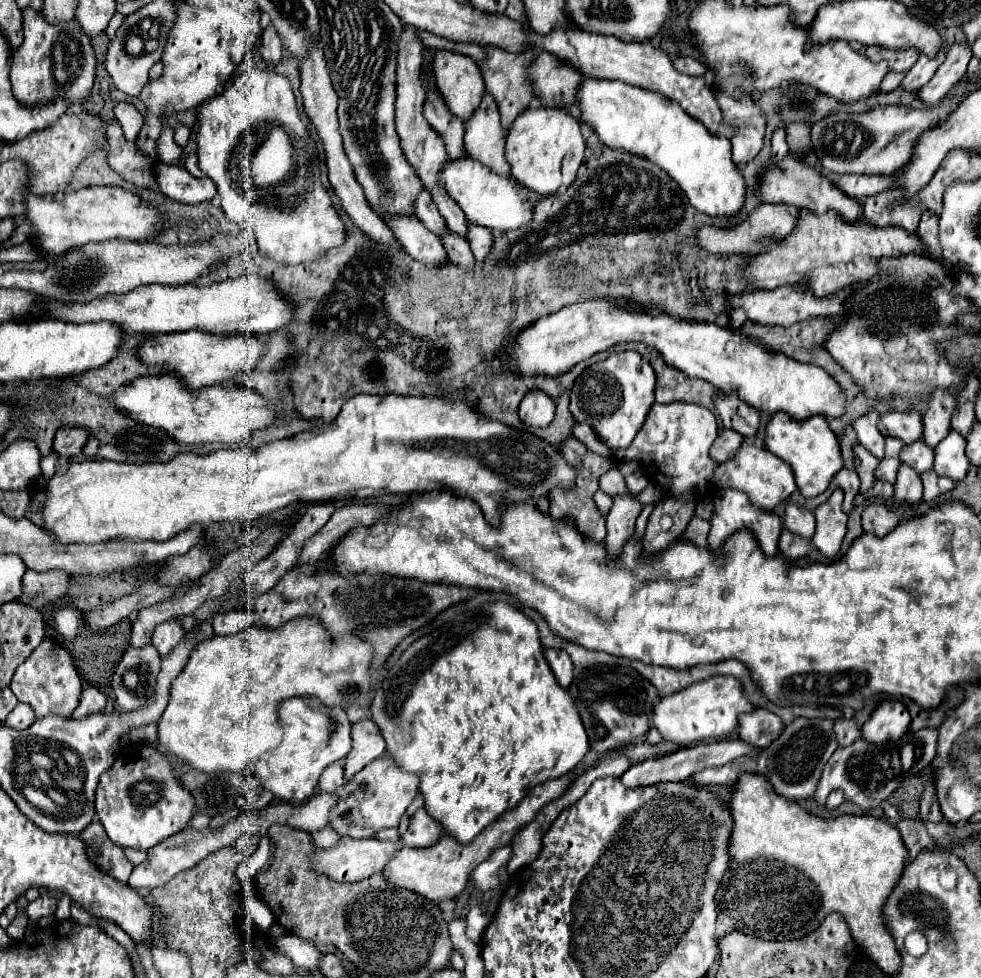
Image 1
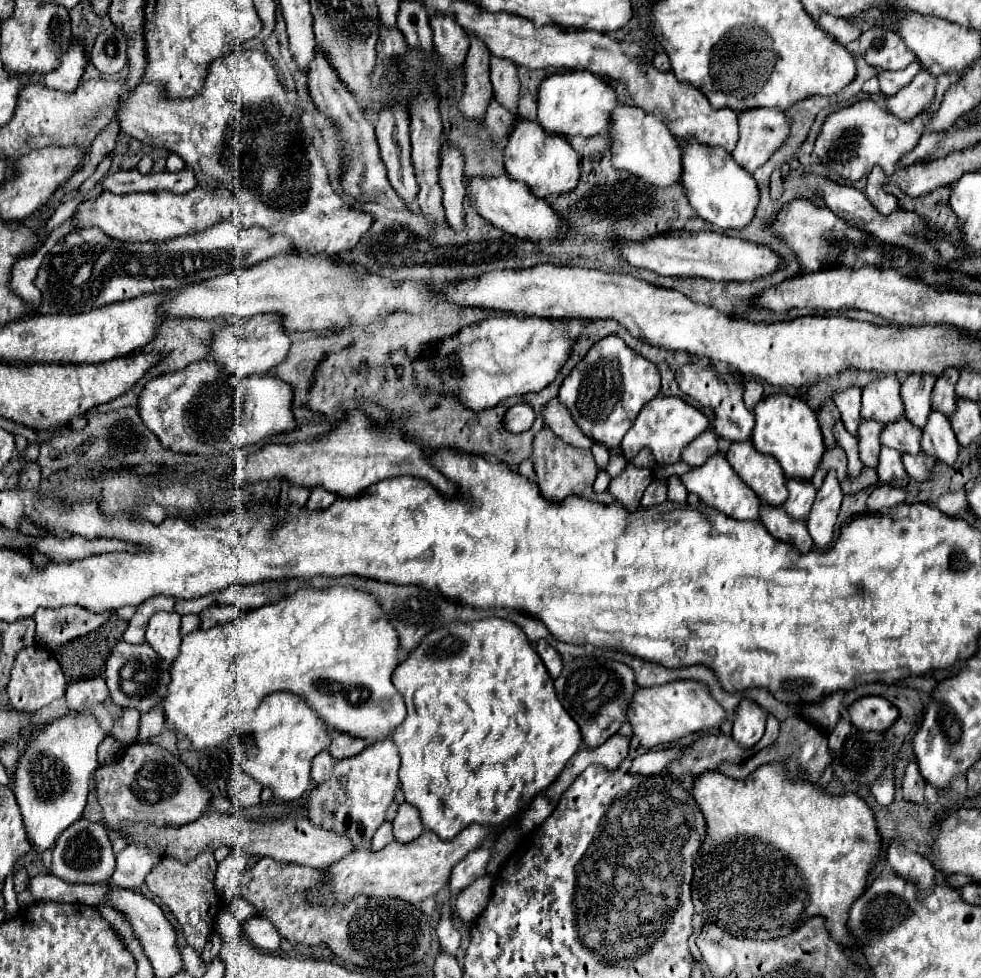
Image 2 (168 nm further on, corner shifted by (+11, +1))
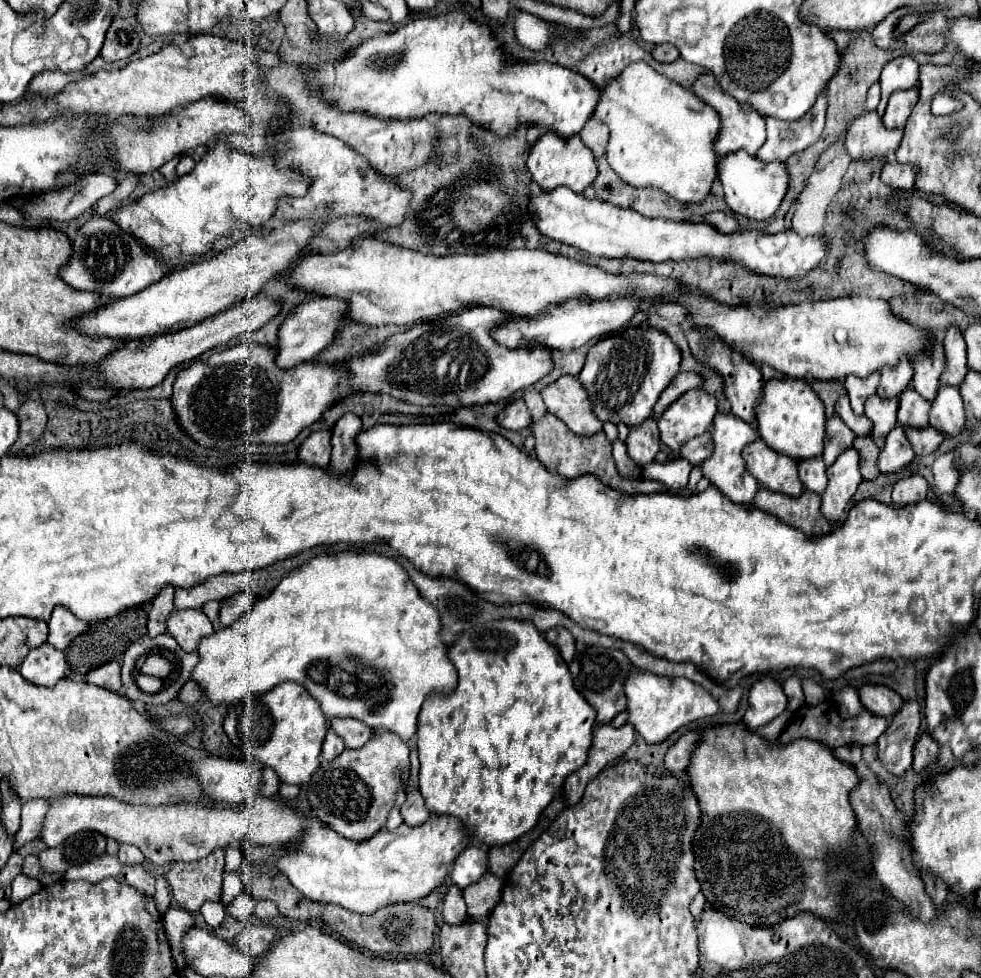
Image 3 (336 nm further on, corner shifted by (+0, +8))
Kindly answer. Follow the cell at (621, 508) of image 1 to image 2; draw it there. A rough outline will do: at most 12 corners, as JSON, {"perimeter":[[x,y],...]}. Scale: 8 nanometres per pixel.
{"perimeter":[[626,465],[608,491],[628,511],[638,509],[652,469]]}

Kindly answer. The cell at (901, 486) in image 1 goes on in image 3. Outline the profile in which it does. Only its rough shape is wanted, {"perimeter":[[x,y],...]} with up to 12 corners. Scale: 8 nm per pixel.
{"perimeter":[[901,426],[879,454],[879,472],[899,472],[915,458]]}

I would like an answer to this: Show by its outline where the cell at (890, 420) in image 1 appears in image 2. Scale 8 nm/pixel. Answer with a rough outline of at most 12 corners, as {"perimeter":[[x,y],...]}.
{"perimeter":[[894,373],[862,389],[862,419],[890,425],[904,417]]}

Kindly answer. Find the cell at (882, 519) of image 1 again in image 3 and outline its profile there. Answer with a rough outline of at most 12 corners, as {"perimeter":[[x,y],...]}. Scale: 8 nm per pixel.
{"perimeter":[[921,476],[893,486],[893,506],[909,506],[927,498]]}

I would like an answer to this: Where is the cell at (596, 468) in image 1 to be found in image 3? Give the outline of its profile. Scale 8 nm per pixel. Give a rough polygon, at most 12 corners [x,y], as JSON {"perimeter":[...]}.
{"perimeter":[[557,416],[531,424],[535,454],[551,472],[595,474],[623,494],[661,482],[619,476],[605,432],[577,436]]}

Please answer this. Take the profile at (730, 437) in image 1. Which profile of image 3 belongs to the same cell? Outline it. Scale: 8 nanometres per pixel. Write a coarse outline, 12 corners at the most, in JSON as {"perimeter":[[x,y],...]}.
{"perimeter":[[695,436],[681,446],[681,458],[693,466],[711,456],[711,436]]}

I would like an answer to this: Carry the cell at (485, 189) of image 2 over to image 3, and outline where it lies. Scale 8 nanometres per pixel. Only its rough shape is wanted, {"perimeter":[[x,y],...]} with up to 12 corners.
{"perimeter":[[569,188],[531,196],[543,236],[603,258],[733,260],[793,278],[823,236],[721,234]]}

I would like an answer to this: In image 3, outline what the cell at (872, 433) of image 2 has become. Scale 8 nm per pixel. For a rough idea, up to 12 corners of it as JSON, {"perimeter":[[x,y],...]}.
{"perimeter":[[897,398],[865,402],[873,422],[871,438],[883,448],[885,436],[897,424]]}

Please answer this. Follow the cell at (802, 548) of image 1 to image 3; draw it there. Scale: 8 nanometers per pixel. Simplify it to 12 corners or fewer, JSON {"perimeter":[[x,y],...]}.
{"perimeter":[[759,488],[753,504],[807,536],[831,532],[821,496]]}

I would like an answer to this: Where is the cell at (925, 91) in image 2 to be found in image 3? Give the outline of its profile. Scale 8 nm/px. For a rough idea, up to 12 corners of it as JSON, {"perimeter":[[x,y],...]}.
{"perimeter":[[917,88],[893,92],[885,128],[903,128],[919,98]]}

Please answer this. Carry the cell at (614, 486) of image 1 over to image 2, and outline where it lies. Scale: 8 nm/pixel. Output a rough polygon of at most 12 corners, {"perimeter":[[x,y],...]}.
{"perimeter":[[600,443],[592,447],[598,469],[608,467],[610,451]]}

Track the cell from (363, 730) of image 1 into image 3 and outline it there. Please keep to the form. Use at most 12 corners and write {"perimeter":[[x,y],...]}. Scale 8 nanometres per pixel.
{"perimeter":[[333,718],[347,748],[361,748],[373,730],[355,718]]}

